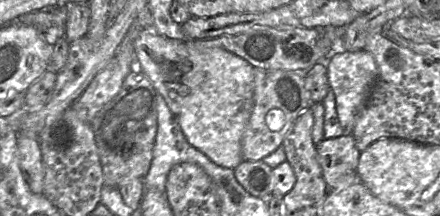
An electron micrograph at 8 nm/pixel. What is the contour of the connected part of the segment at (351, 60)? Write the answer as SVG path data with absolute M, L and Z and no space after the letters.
M359 51L333 52L326 61L327 78L335 94L339 122L344 132L351 134L357 115L368 99L378 77L378 67L371 53Z

